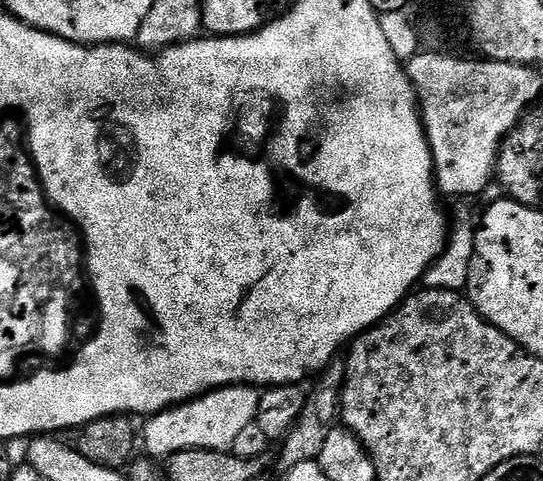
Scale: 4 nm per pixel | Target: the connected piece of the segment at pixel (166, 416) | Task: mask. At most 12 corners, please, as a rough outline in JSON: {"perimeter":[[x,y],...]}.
{"perimeter":[[219,387],[151,416],[149,456],[226,451],[256,422],[261,392]]}

